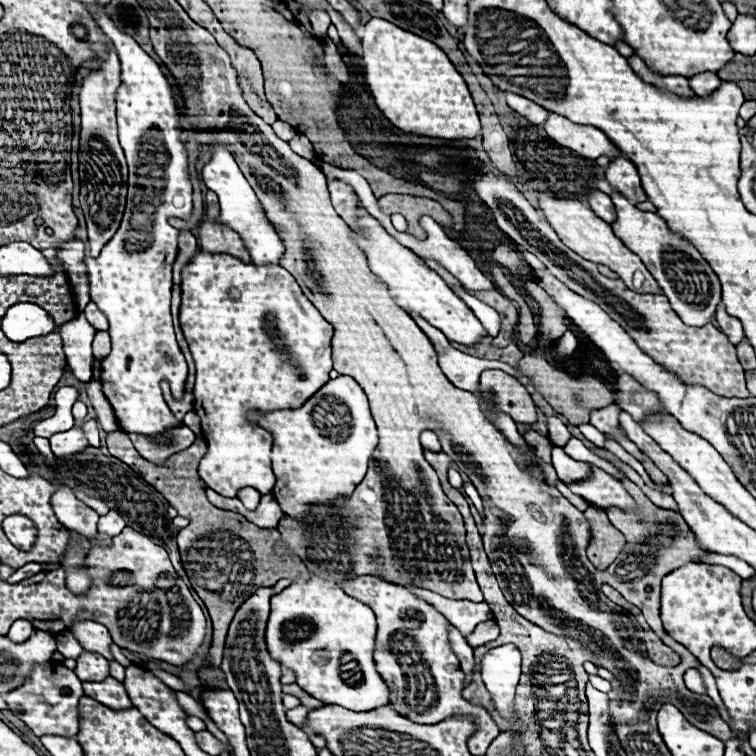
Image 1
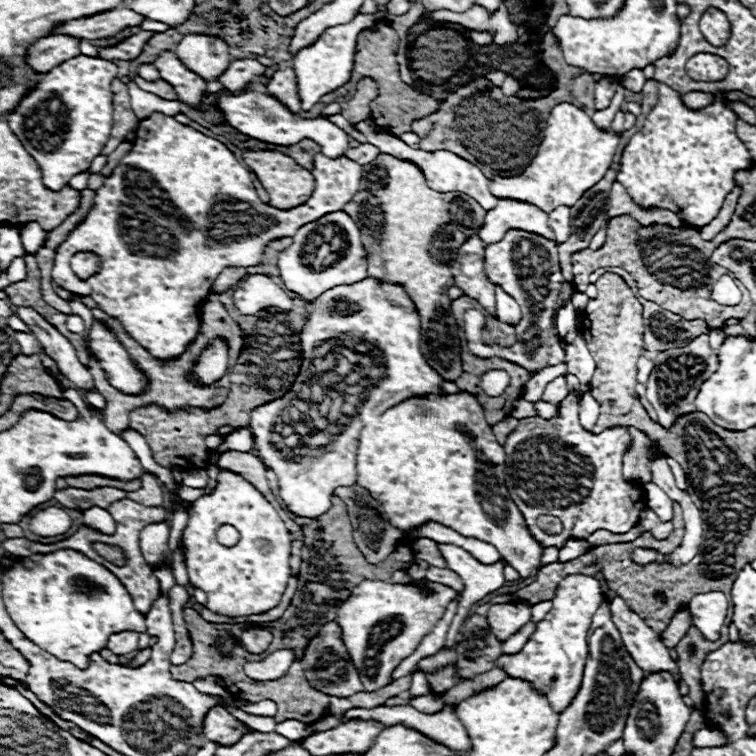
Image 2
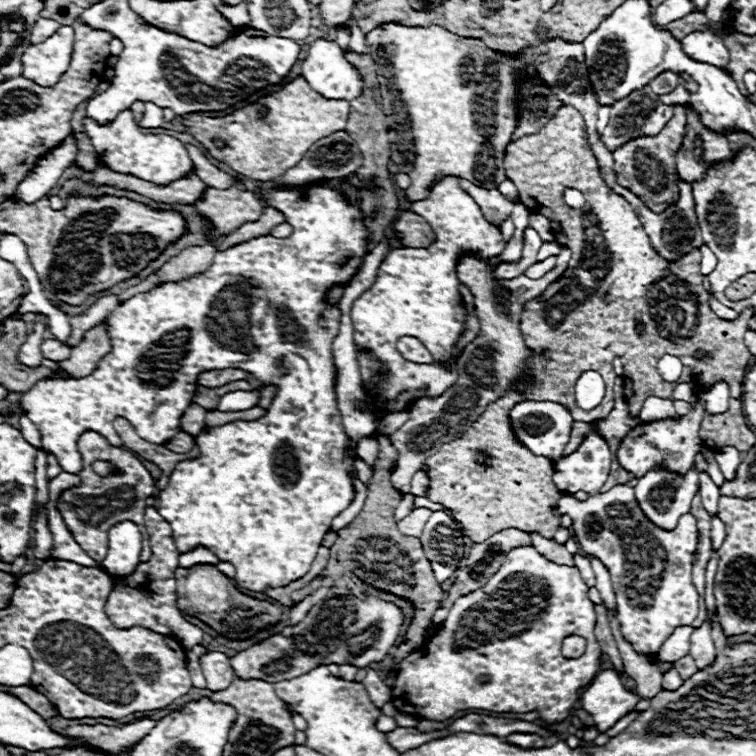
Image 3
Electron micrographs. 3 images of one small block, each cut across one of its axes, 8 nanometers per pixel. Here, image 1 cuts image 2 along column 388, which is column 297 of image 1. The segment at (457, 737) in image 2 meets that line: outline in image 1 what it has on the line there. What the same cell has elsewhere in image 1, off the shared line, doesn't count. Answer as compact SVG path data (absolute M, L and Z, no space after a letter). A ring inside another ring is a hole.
M298 706L298 708L294 708L294 710L288 710L286 712L286 716L290 718L290 722L294 722L296 726L304 726L304 722L306 722L306 716L308 716L308 708L306 706Z

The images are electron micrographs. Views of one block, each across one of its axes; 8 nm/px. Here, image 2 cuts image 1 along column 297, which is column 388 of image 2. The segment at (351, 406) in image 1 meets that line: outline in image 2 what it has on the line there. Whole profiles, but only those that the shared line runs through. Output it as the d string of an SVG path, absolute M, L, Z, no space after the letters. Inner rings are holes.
M458 392L448 396L410 398L376 416L360 434L356 472L358 484L370 492L388 520L400 528L404 536L408 536L410 528L416 528L426 520L436 520L462 536L478 538L496 546L500 556L518 570L520 578L538 576L542 570L540 558L544 548L528 532L522 512L508 494L504 484L504 448L496 442L492 428L484 420L484 410L472 394ZM482 502L488 502L490 514L484 512Z

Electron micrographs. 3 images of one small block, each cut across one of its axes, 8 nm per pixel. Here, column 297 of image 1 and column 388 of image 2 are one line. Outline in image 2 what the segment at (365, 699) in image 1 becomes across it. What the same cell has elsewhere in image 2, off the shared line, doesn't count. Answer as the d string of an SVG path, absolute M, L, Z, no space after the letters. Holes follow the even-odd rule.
M364 580L338 608L336 622L342 624L344 644L352 654L354 666L360 670L364 690L376 690L392 682L392 670L402 658L410 656L418 648L426 634L432 632L436 622L442 618L446 604L456 596L456 592L444 584L436 584L434 590L436 594L426 594L424 590L420 592L418 586Z

